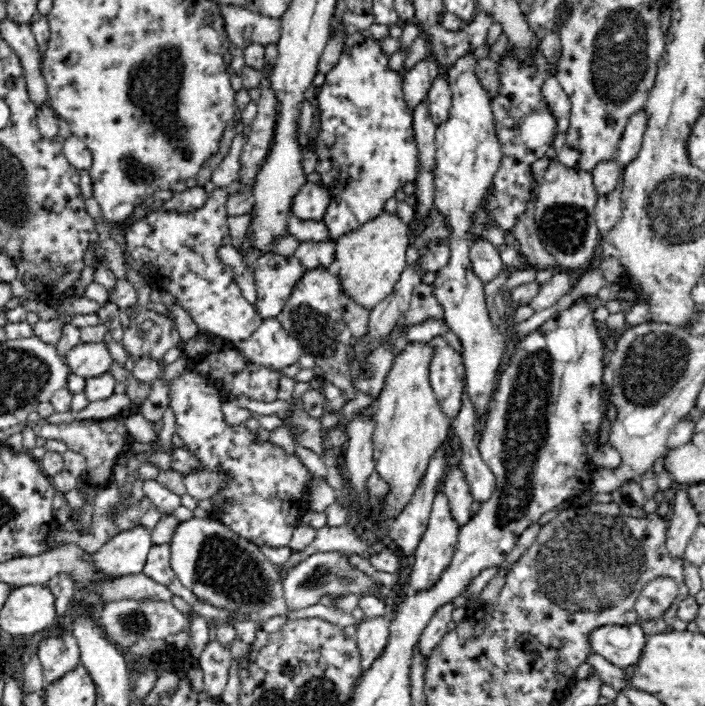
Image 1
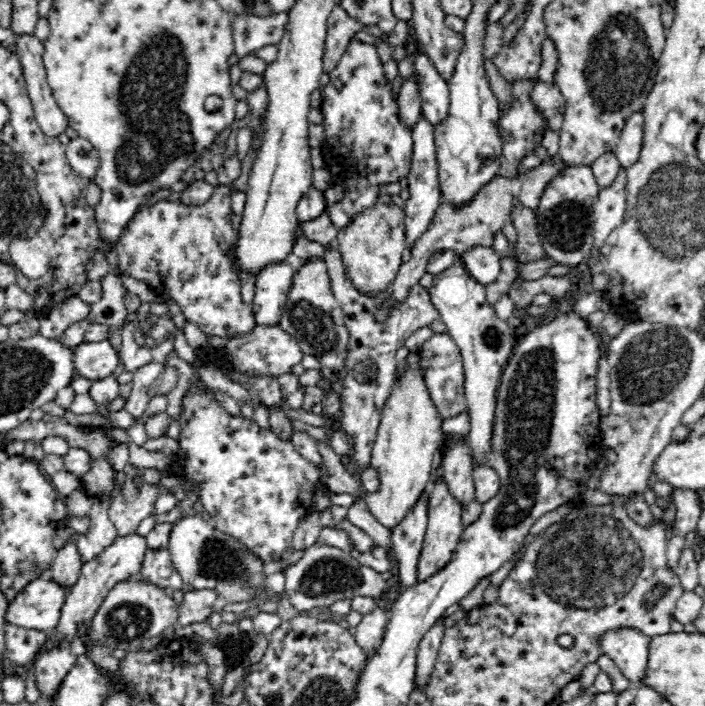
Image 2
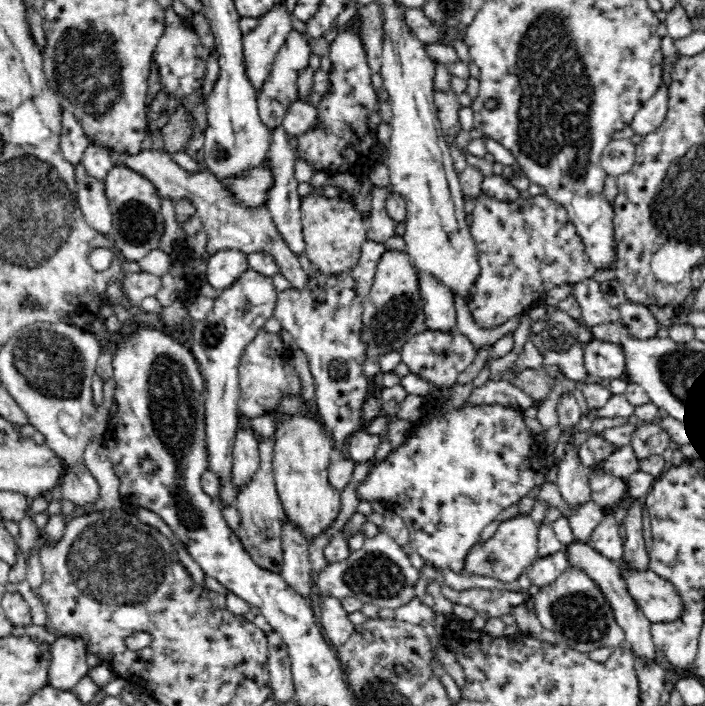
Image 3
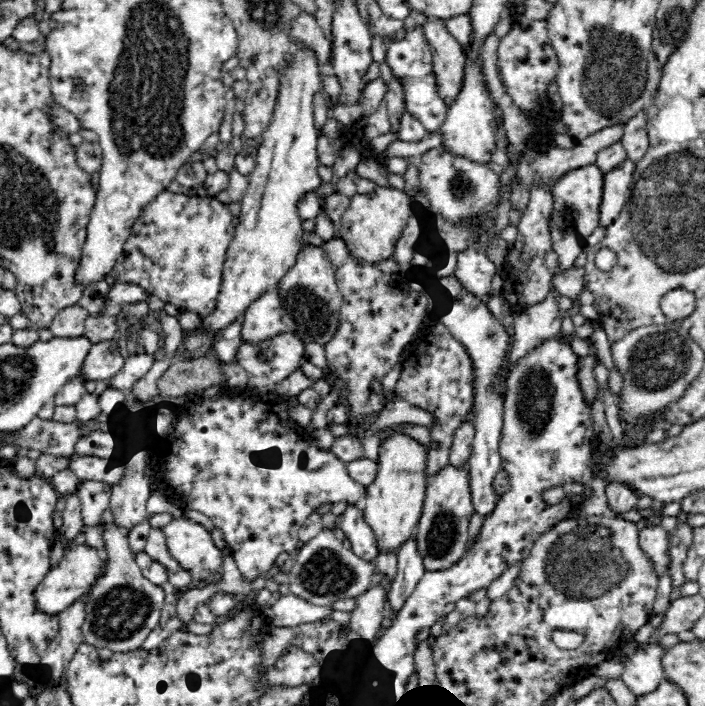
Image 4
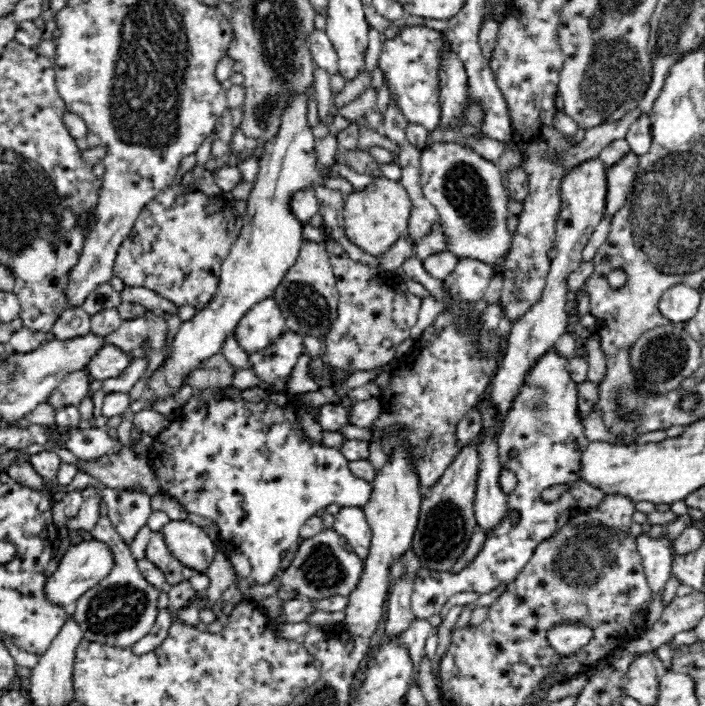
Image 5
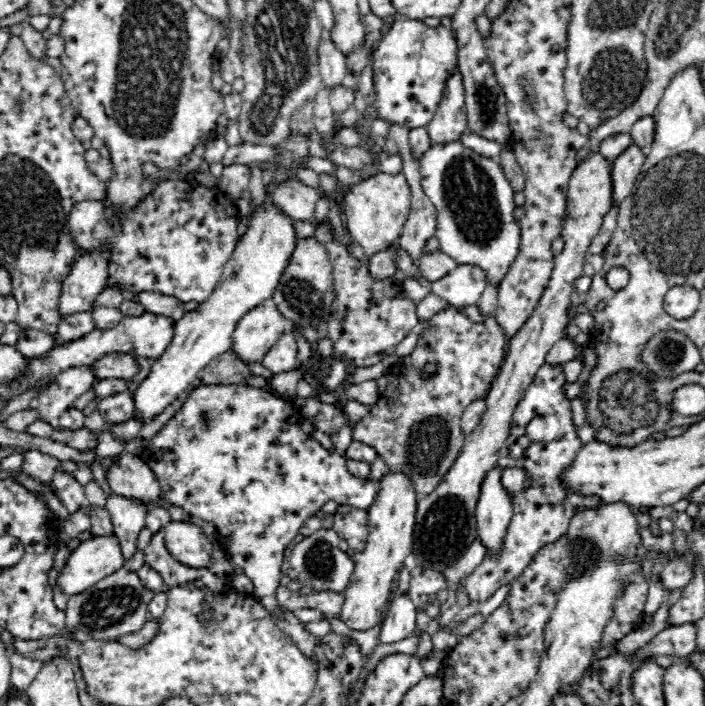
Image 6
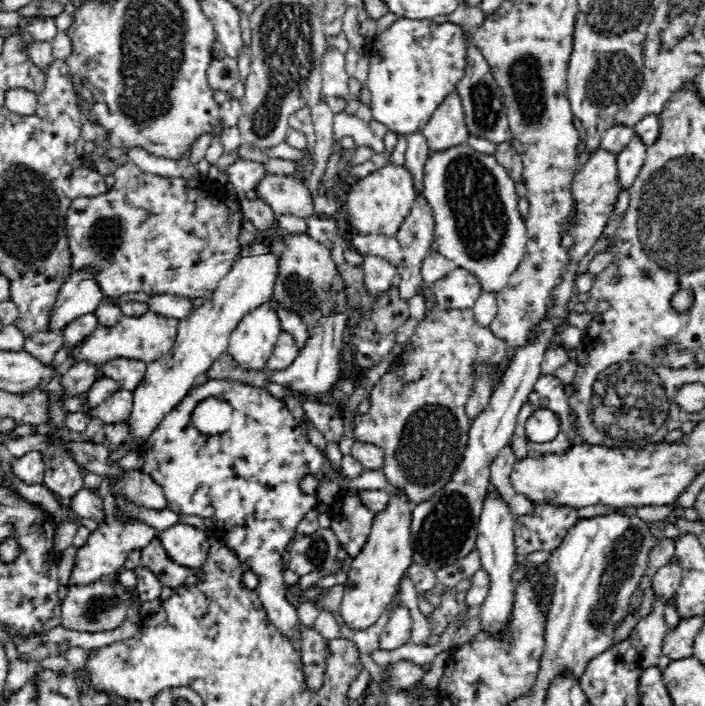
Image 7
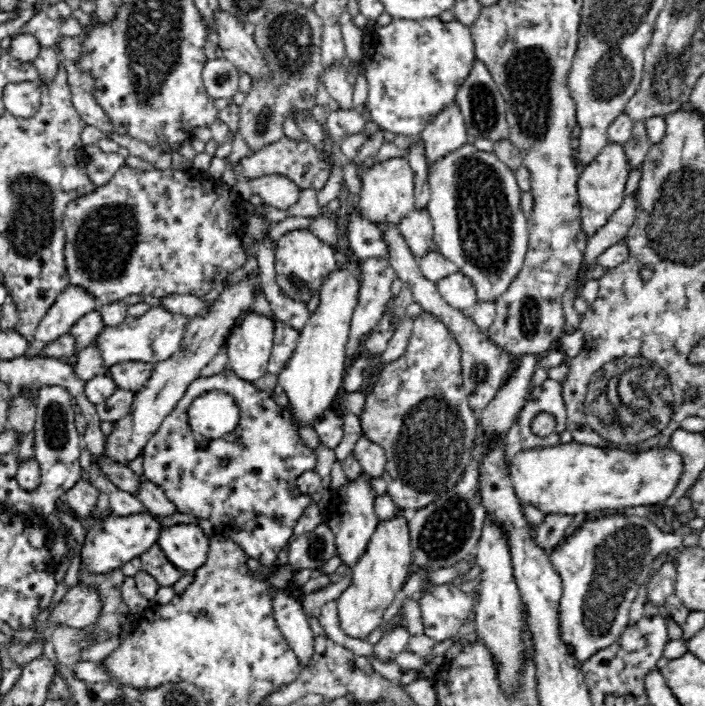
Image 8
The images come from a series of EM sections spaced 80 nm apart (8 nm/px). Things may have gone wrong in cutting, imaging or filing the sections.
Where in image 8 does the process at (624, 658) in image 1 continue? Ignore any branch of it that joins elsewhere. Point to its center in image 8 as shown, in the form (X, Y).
(661, 700)

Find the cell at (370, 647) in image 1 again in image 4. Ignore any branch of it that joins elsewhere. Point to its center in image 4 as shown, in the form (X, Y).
(369, 615)

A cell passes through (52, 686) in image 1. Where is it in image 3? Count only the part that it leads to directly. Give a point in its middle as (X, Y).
(514, 683)

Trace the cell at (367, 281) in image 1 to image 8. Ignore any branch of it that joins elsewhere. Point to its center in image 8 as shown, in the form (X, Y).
(387, 194)

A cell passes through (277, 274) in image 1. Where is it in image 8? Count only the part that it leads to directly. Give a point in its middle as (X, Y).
(250, 345)

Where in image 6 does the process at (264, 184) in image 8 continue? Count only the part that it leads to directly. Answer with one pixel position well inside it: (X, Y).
(297, 200)

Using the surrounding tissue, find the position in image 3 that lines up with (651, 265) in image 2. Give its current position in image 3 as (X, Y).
(53, 265)

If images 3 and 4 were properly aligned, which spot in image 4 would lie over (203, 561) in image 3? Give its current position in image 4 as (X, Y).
(501, 561)

